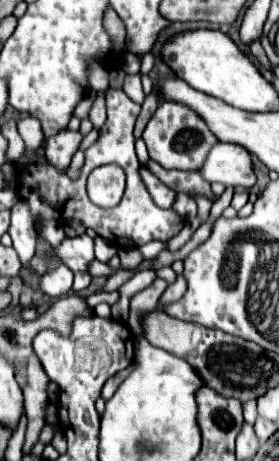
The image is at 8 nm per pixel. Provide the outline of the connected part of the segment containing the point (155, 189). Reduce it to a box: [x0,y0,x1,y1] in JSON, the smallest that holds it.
[140,167,176,209]

